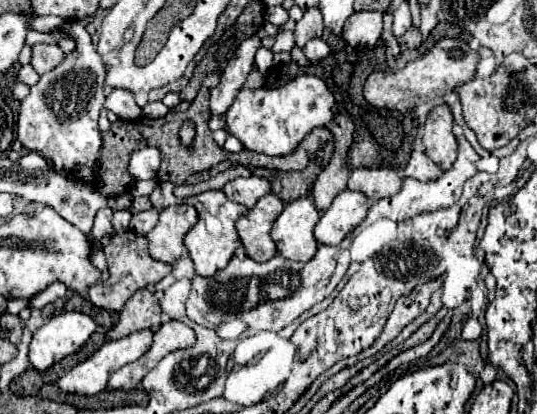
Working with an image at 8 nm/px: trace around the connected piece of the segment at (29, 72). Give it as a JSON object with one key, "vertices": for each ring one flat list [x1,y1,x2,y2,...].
{"vertices":[[23,65,21,69,19,69,19,75,17,75,17,81,21,81,21,83,25,83,25,85,33,85,33,83,37,83,37,79,39,79,39,75,37,75,37,71,31,67,31,65]]}

